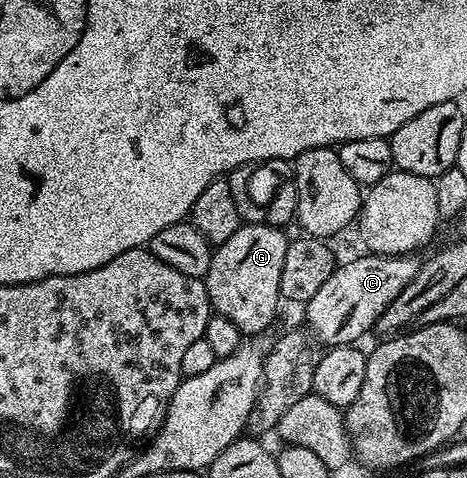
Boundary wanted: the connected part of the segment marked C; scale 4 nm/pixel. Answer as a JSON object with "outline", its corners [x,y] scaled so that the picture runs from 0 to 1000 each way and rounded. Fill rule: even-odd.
{"outline":[[[775,529],[769,542],[752,550],[717,556],[711,579],[702,579],[677,621],[651,636],[662,695],[683,720],[700,728],[737,726],[769,715],[782,692],[803,690],[809,665],[848,630],[848,621],[891,579],[899,556],[897,544],[876,533],[803,533]]]}

